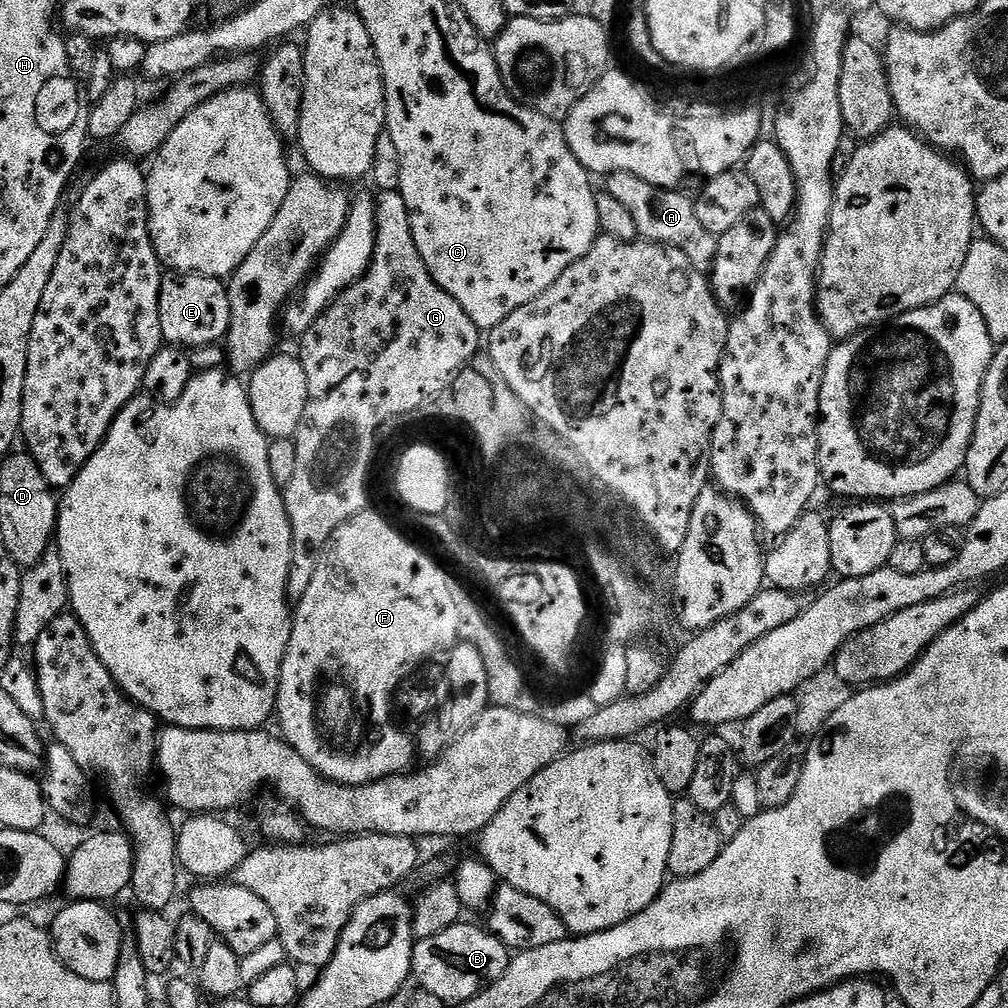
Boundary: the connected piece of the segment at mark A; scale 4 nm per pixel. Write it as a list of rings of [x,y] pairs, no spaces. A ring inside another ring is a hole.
[[[625,172],[611,173],[607,180],[606,190],[614,194],[614,198],[618,198],[618,202],[622,202],[622,206],[626,206],[626,210],[634,217],[639,239],[682,250],[682,254],[686,254],[686,258],[690,258],[692,265],[700,272],[711,273],[718,237],[698,223],[696,201],[691,195],[687,196],[684,190],[656,188],[650,182]]]

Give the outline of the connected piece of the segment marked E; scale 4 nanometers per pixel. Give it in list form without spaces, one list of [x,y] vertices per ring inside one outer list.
[[[169,271],[160,277],[158,314],[162,322],[162,334],[169,345],[191,350],[220,344],[227,337],[230,326],[227,283],[218,276]]]

